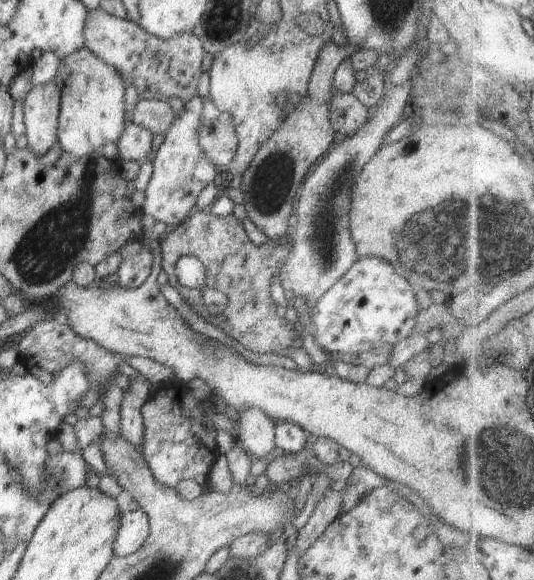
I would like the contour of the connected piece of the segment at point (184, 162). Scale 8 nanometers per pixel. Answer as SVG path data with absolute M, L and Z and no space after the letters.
M198 94L184 102L182 111L173 117L168 131L165 131L164 141L154 154L152 177L148 187L141 191L145 199L141 208L156 222L176 226L184 221L194 207L198 207L200 191L216 180L218 168L209 162L198 143L202 112L203 99Z

